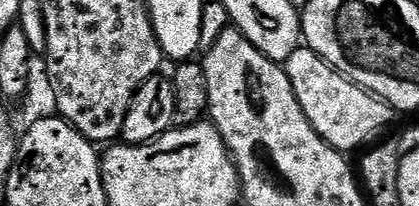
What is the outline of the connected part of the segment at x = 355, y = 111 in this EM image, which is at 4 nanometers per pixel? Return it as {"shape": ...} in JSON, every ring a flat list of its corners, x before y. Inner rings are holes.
{"shape":[[299,48,295,52,291,52,291,56,283,65,285,75,291,80,291,88,311,124,311,128,315,128,315,132,319,132,321,139,327,145,335,147,336,150,350,152,349,150,355,149,356,146,371,141,395,117,395,111,389,103,384,102,382,98,378,98,376,94,364,90,362,86,356,86,351,79,344,78,335,67,326,64,313,50]]}

